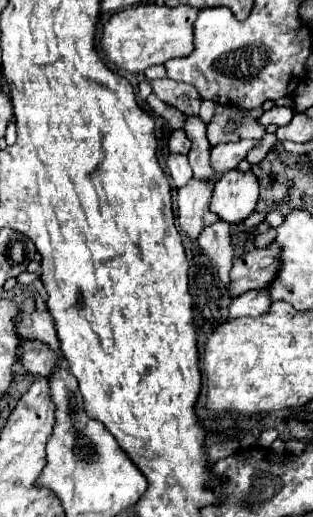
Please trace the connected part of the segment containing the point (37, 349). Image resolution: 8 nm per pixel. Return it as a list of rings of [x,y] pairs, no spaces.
[[[22,339],[20,341],[20,355],[18,361],[24,365],[26,371],[30,371],[32,375],[50,375],[54,363],[58,363],[60,355],[56,351],[52,351],[50,347],[46,347],[40,341],[32,341],[32,339]]]

